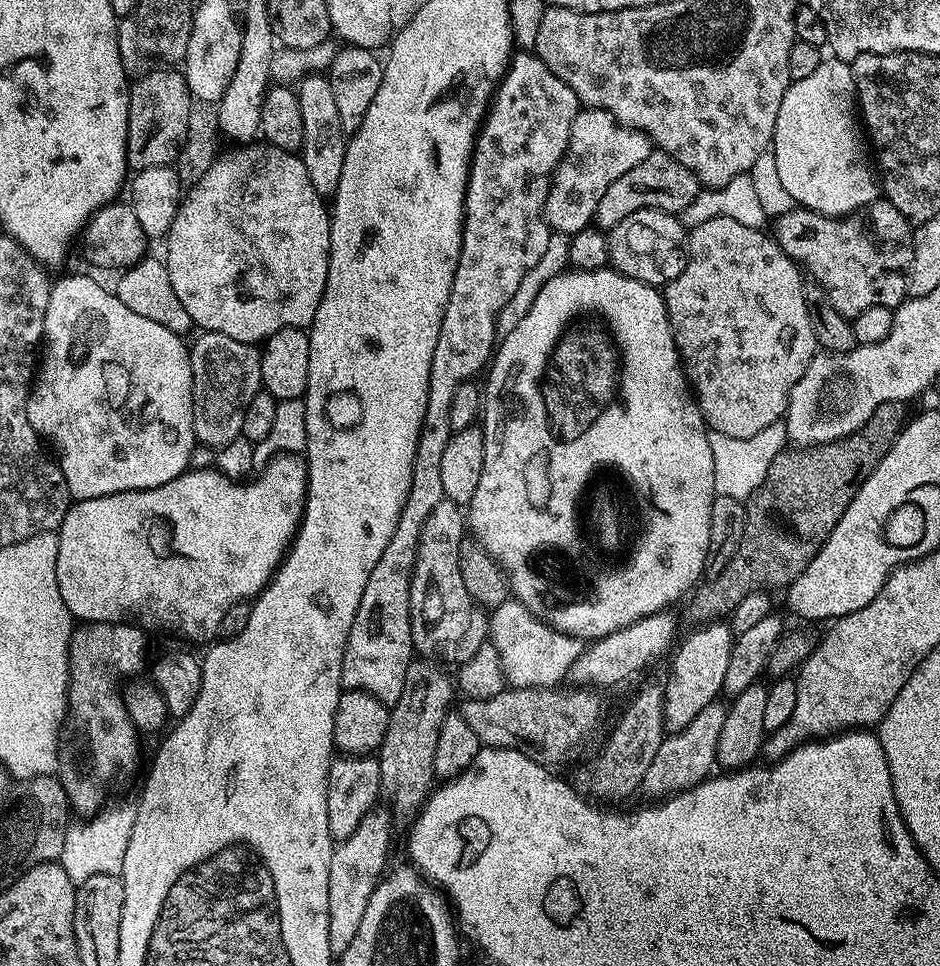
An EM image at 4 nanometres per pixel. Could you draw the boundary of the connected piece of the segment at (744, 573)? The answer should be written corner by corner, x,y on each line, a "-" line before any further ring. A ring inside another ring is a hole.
905,401
882,402
878,410
864,423
859,433
847,440
841,440
835,444
821,444
803,450
785,450
774,458
762,486
753,496
746,501
747,516
745,518
745,533
742,534
741,544
737,552
729,560
729,564
718,574
705,579
691,593
692,612
697,616
697,621
714,622
719,618
731,617
732,611
746,598
746,594
754,594
772,588
787,589
788,585
795,582
798,574
810,566
814,554
822,550
826,538
830,538
830,530
838,526
838,518
846,514
846,506
854,502
854,494
870,478
870,474
882,462
882,458
890,450
890,446
896,441
896,435
906,423
904,417

